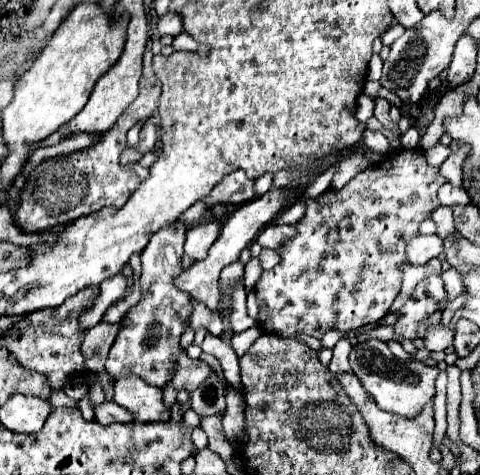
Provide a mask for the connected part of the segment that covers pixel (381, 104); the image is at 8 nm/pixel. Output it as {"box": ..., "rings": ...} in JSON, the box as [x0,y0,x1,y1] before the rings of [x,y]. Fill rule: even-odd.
{"box":[374,98,400,136],"rings":[[[376,98],[376,108],[374,108],[374,116],[380,120],[380,124],[382,126],[386,126],[386,128],[390,128],[394,134],[398,134],[400,136],[400,132],[398,132],[398,128],[396,126],[392,126],[390,124],[390,118],[388,118],[388,112],[390,112],[390,102],[388,100],[384,100],[384,98]]]}

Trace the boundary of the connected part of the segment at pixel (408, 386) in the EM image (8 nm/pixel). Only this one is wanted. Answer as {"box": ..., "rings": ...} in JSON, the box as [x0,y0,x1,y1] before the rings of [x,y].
{"box":[350,340,438,416],"rings":[[[370,340],[356,344],[350,352],[352,372],[358,376],[364,390],[374,398],[378,408],[402,416],[416,416],[420,408],[434,396],[434,380],[438,376],[436,368],[430,368],[418,360],[398,360],[386,342]]]}

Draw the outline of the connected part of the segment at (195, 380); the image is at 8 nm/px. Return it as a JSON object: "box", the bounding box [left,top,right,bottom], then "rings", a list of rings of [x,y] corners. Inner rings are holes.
{"box":[166,350,212,392],"rings":[[[182,350],[180,356],[176,358],[176,362],[174,362],[174,374],[172,374],[172,378],[166,386],[172,386],[174,390],[194,392],[198,388],[198,384],[202,384],[206,380],[210,370],[212,368],[204,360],[192,360]]]}

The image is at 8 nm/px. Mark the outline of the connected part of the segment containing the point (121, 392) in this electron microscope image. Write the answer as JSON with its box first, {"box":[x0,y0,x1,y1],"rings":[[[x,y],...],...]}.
{"box":[114,376,170,422],"rings":[[[138,376],[118,378],[114,384],[114,400],[134,416],[134,422],[170,420],[170,410],[162,404],[162,390],[146,384]]]}

